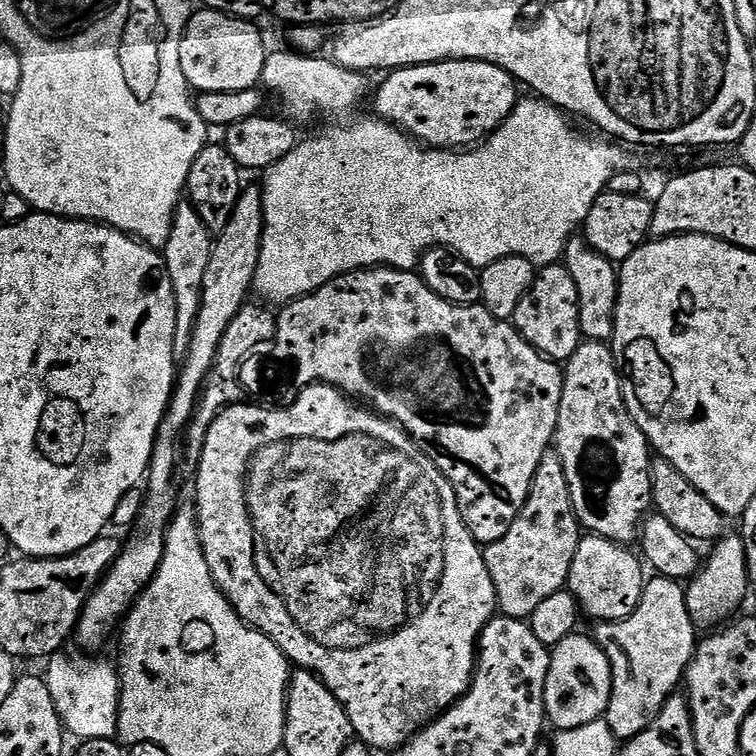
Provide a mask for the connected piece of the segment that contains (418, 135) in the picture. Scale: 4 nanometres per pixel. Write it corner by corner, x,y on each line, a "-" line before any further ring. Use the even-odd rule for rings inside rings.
443,60
437,64
416,64
412,68
397,68
389,71
388,76
380,84
380,89
376,92
376,108
375,115
381,120
387,120
407,132
413,140
420,141
421,144
429,148
446,148
449,150
468,150
473,146
485,141
493,132
497,132
502,126
502,122
506,122
506,118
514,111
518,103
518,95
516,96
516,88
518,82
506,70
502,70
498,66
494,66
490,62
482,62
481,60

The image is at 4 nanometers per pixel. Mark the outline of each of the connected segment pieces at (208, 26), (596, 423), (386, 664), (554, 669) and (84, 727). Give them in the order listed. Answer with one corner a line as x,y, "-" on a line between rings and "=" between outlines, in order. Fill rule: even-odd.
206,7
193,11
184,27
184,37
180,43
182,70
189,85
197,93
202,92
237,92
256,88
262,81
262,70
268,57
269,49
264,48
264,36
256,29
257,25
250,20
239,20
=
584,340
566,361
554,450
566,470
581,525
616,544
631,545
654,508
654,452
626,406
616,354
605,341
=
315,383
309,388
304,388
300,395
287,406
261,406
256,402
241,402
225,408
209,428
209,434
205,440
205,448
201,452
198,471
194,476
194,480
196,480
197,508
195,508
195,511
198,513
198,523
200,525
200,543
204,547
208,565
212,570
212,576
215,577
216,585
220,587
220,591
228,597
233,608
239,613
240,619
270,637
283,650
285,656
288,657
293,665
316,673
323,680
326,687
336,695
338,702
343,704
345,710
348,711
353,733
369,748
373,750
379,750
379,748
399,750
417,732
431,724
437,716
447,712
452,705
457,704
468,692
478,665
480,636
483,635
484,628
490,623
493,616
497,615
498,599
496,586
484,561
481,545
477,544
475,538
470,534
470,530
460,513
460,505
456,503
454,486
440,473
440,469
436,467
435,459
431,455
423,456
420,452
411,452
408,448
399,448
398,445
391,444
388,440
383,440
380,436
392,436
395,432
398,432
397,425
387,418
381,418
375,411
369,410
367,407
364,407
365,409
355,408
351,403
355,404
339,388
334,388
330,384
-
274,480
292,480
292,486
286,484
290,488
288,496
286,494
278,494
276,490
274,490
274,494
272,494
272,490
266,492
264,486
278,486
278,482
274,482
-
252,486
254,486
254,494
262,494
262,490
264,490
264,494
270,494
274,502
278,498
284,500
284,502
290,500
292,502
292,512
316,512
316,514
298,514
298,516
290,518
290,528
288,528
290,534
288,536
286,534
276,534
272,538
274,540
272,548
296,548
296,546
300,548
300,542
302,542
302,548
304,548
306,542
310,542
310,544
312,542
320,542
322,544
324,542
324,548
336,548
336,578
328,576
328,572
324,572
326,568
322,568
322,566
316,568
314,566
314,568
306,570
306,576
304,576
308,580
306,584
298,586
298,590
294,590
290,586
288,604
292,604
292,600
298,600
298,604
292,604
292,612
298,614
294,610
294,606
298,606
298,608
300,606
308,606
308,610
300,610
298,616
288,616
286,614
284,600
276,594
276,590
270,586
270,582
262,574
260,566
256,564
256,538
254,538
256,532
252,528
252,522
260,522
258,518
262,518
262,516
254,516
252,518
250,514
254,514
254,508
258,510
258,506
260,506
258,502
262,498
250,500
-
312,596
314,596
314,606
308,604
308,600
-
312,624
332,624
332,636
336,639
336,644
340,648
331,648
330,645
323,644
322,641
308,636
312,632
-
344,624
400,624
400,629
397,632
388,632
385,636
378,637
377,640
368,640
365,644
356,644
353,648
344,648
348,644
348,632
344,629
=
574,632
560,640
552,650
551,666
547,674
546,698
544,699
545,715
557,727
557,731
577,729
578,726
588,725
601,719
608,711
612,698
612,663
609,653
593,637
586,637
=
56,654
47,661
48,672
46,679
48,689
56,703
56,709
60,719
64,721
64,727
69,733
77,736
77,741
85,740
110,740
118,733
118,718
120,714
120,673
117,665
108,660
83,660
76,656
73,660
67,660
64,654

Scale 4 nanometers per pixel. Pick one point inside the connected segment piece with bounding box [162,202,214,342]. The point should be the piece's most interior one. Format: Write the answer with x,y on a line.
187,253

